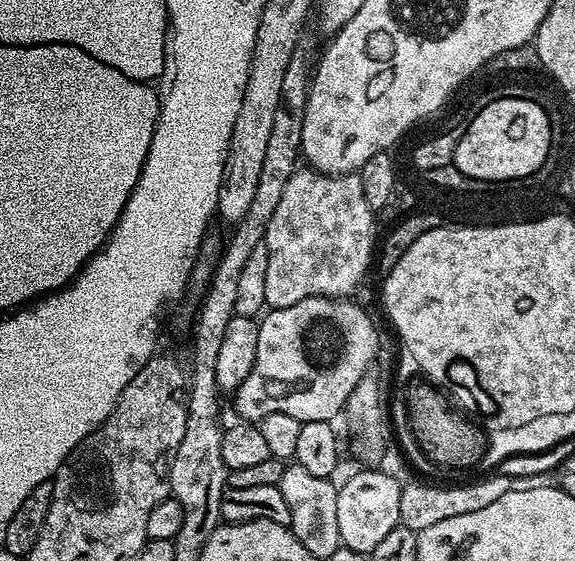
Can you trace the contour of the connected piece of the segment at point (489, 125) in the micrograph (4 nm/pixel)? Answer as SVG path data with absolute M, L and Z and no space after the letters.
M497 102L476 118L469 132L460 133L455 156L468 174L500 178L526 174L552 153L551 118L543 111L544 103Z

